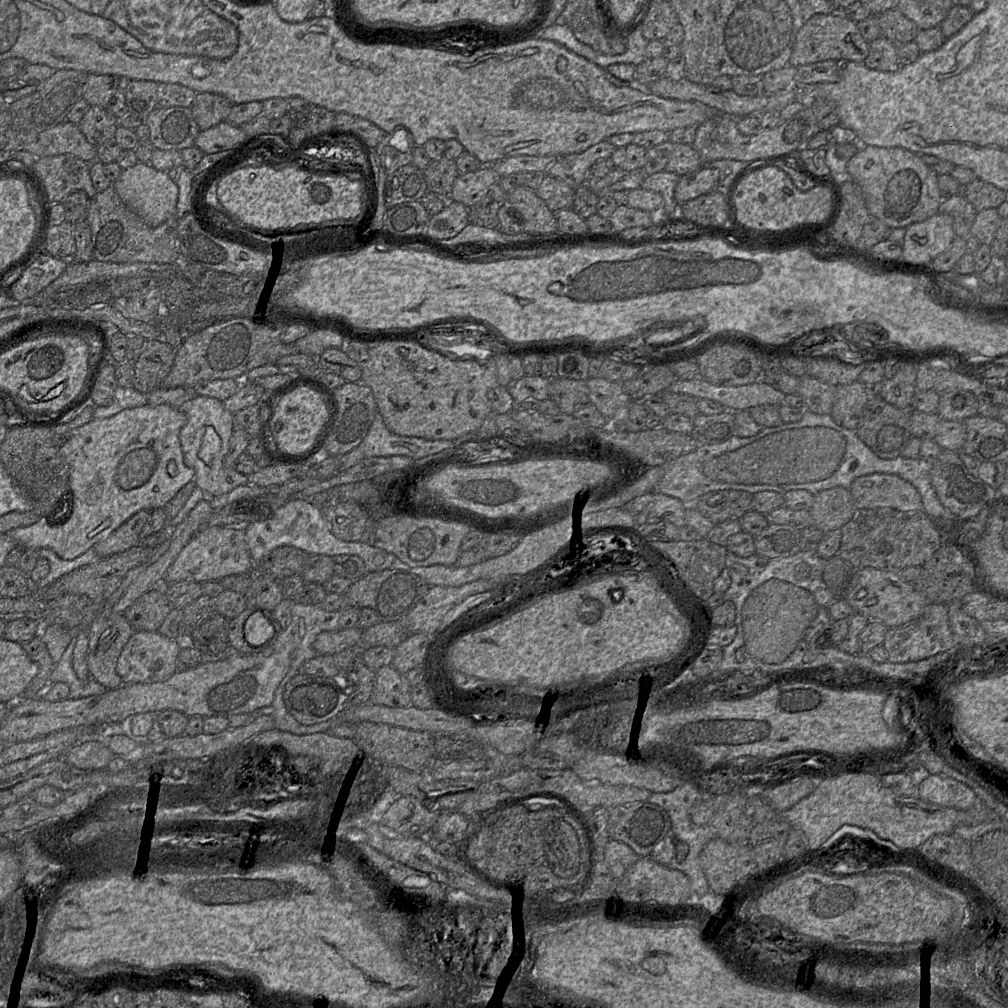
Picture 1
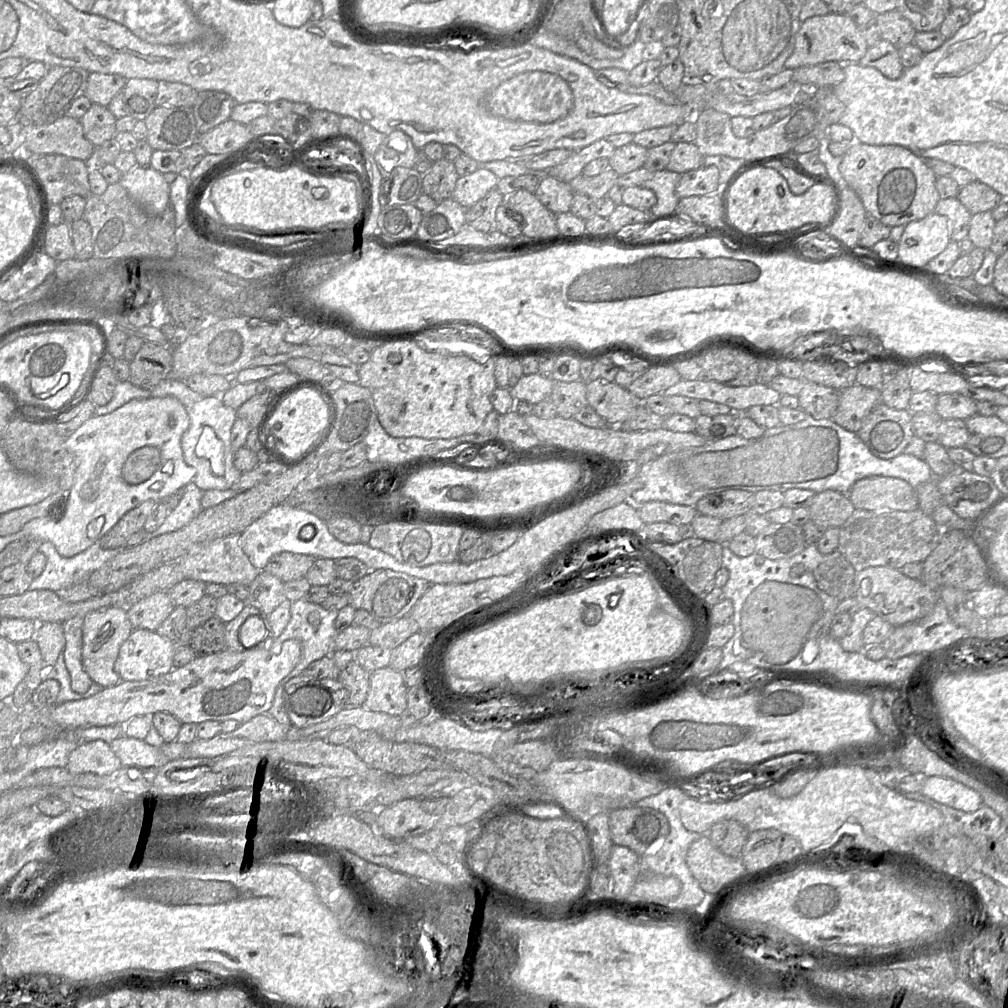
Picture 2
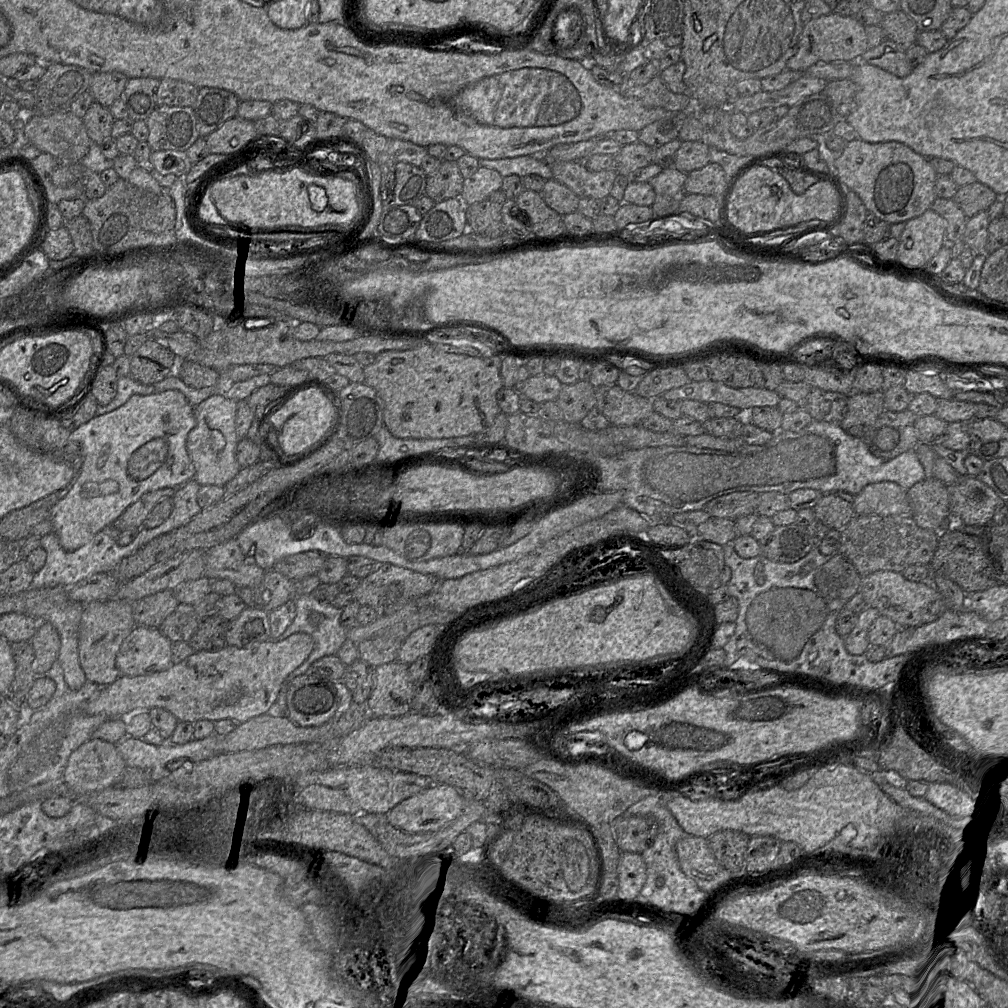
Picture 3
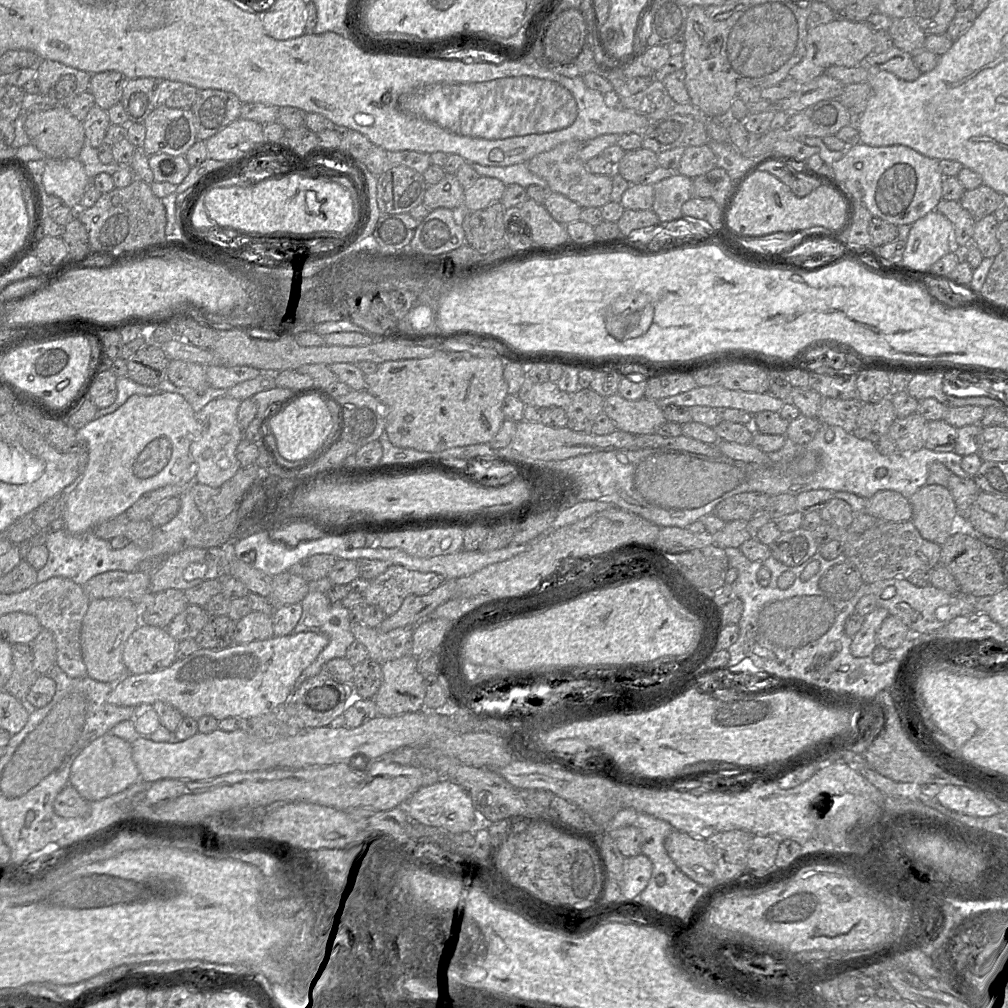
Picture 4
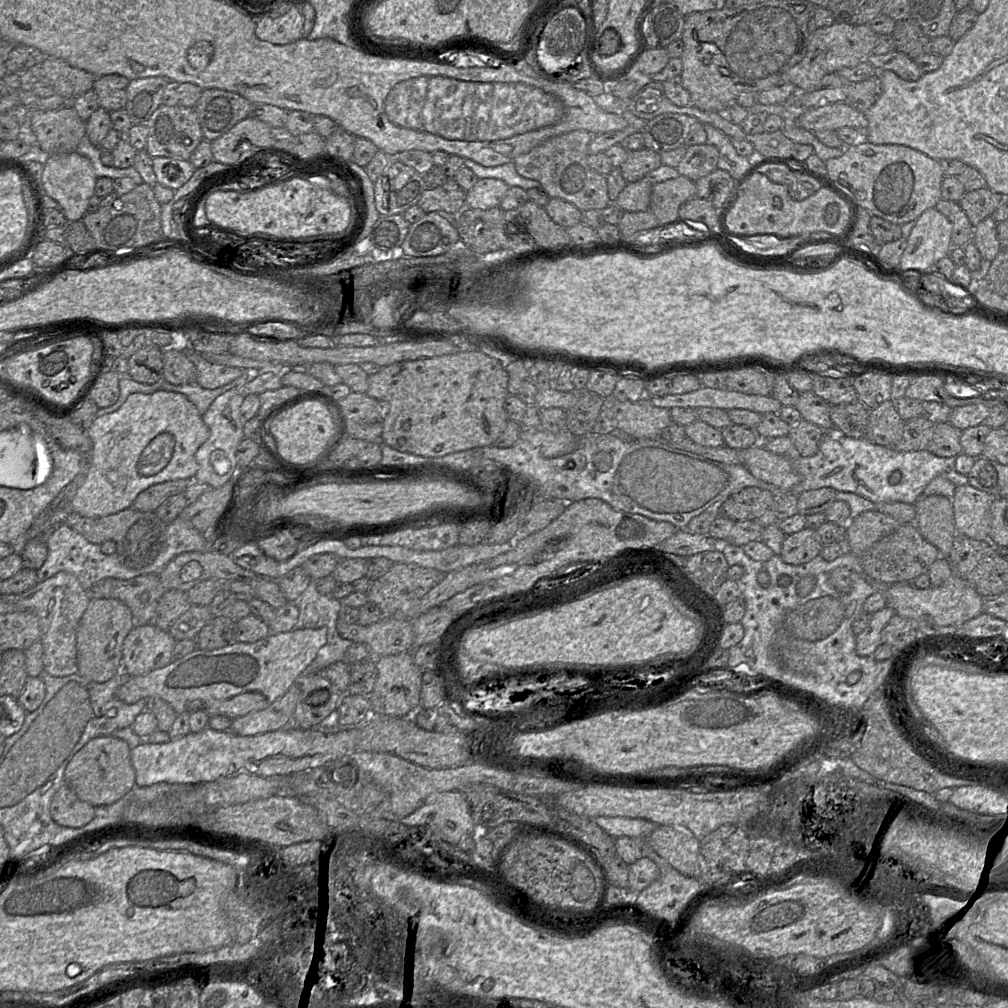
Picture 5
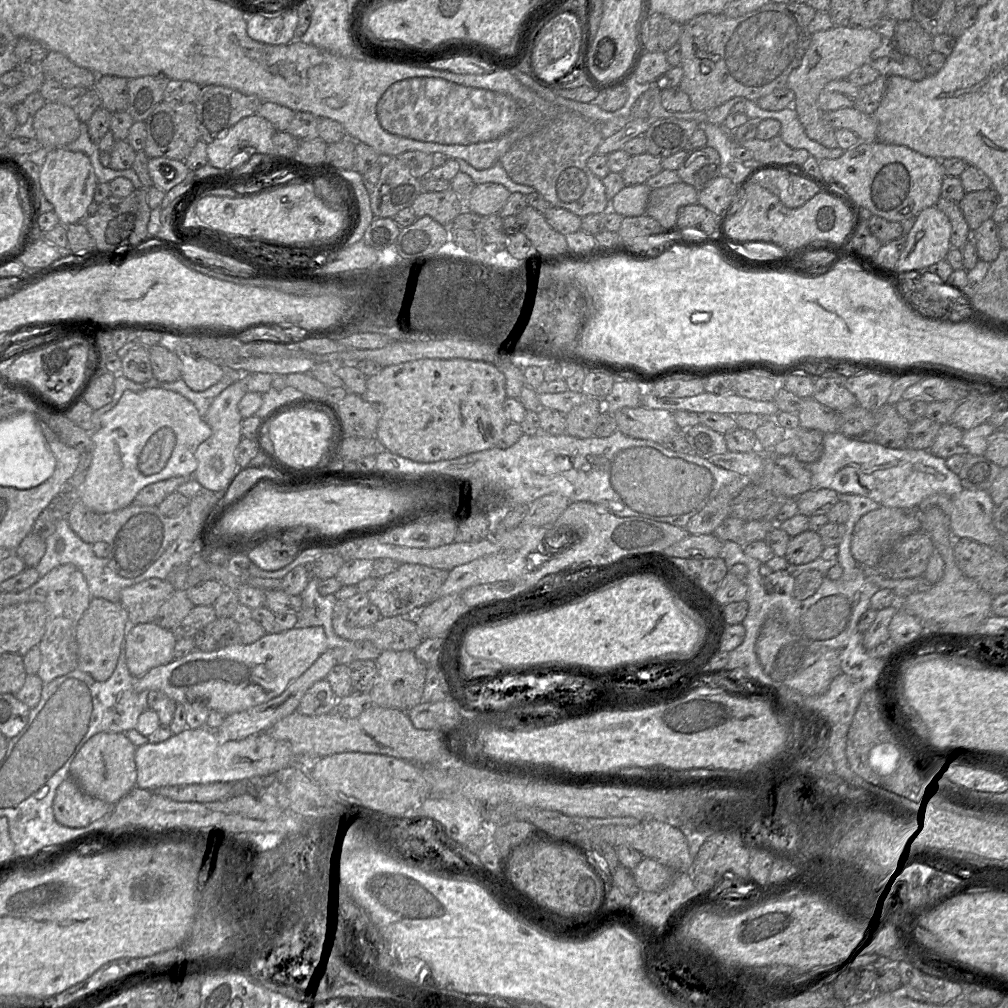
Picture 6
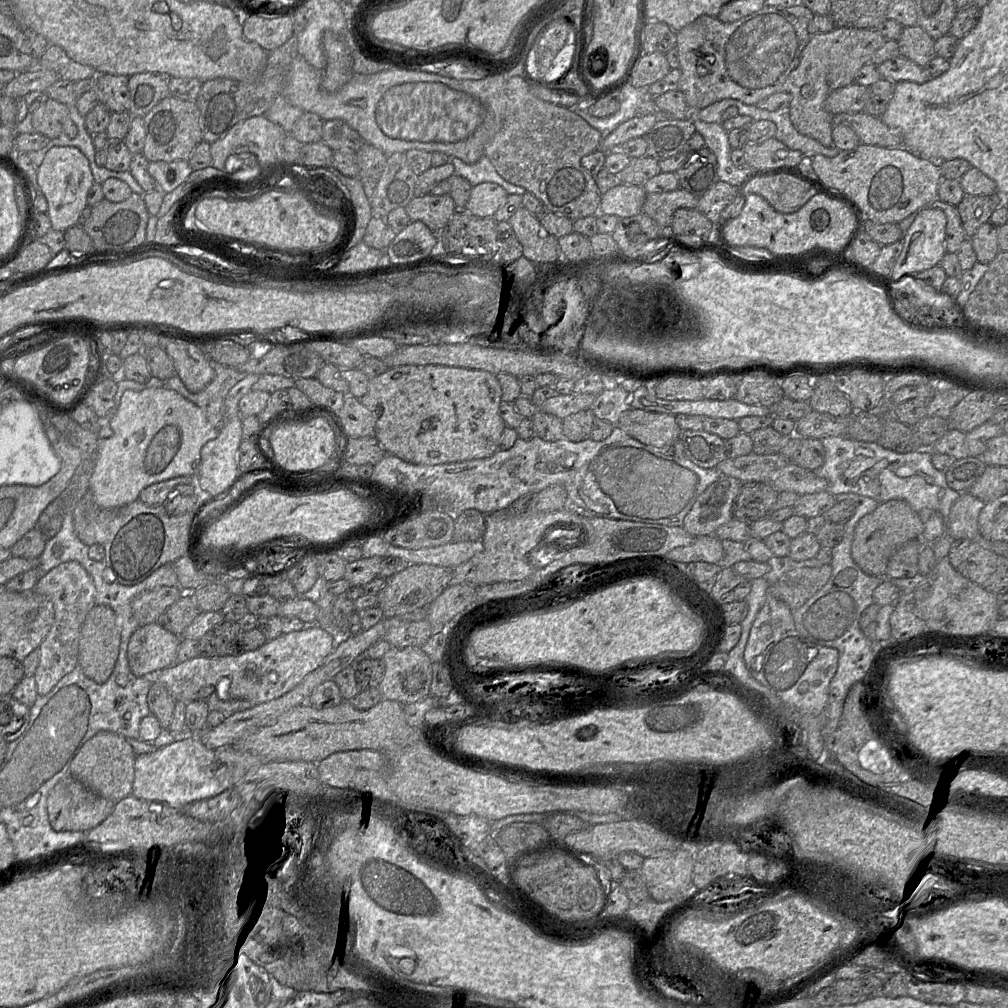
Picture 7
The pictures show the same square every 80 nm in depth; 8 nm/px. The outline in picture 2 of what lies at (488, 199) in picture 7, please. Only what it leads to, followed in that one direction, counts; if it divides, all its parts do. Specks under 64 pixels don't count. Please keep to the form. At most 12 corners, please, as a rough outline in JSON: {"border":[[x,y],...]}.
{"border":[[480,167],[459,176],[451,198],[469,208],[496,188],[493,172]]}

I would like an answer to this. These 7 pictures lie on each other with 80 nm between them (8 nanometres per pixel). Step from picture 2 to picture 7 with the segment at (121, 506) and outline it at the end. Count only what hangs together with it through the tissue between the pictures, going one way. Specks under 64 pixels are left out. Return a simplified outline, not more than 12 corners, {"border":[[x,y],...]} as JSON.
{"border":[[165,387],[126,390],[89,483],[105,509],[194,476],[218,436]]}

